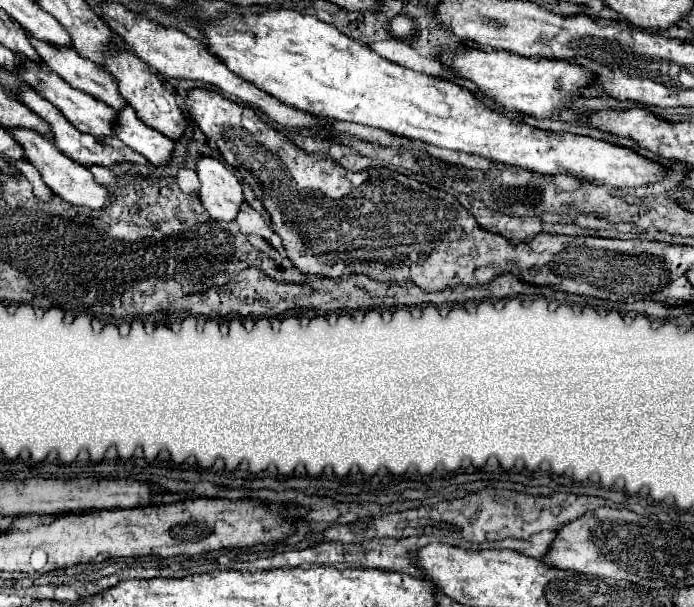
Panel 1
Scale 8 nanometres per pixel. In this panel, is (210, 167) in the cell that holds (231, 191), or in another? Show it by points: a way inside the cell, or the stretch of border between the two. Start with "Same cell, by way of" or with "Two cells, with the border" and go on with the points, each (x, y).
Same cell, by way of (225, 175)

